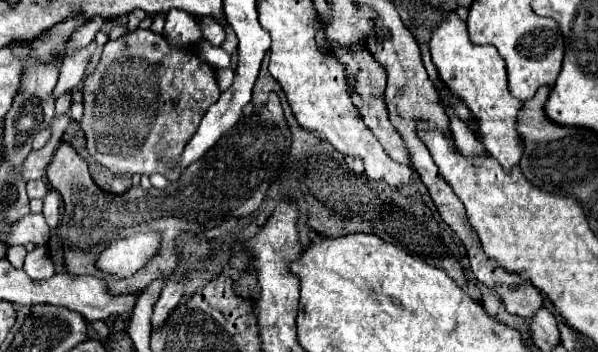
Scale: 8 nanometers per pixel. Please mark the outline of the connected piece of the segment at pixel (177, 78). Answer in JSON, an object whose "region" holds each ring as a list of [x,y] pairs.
{"region":[[[136,29],[120,39],[110,39],[104,45],[98,67],[84,79],[82,93],[84,117],[80,119],[80,125],[86,133],[86,147],[90,155],[118,177],[160,173],[170,181],[178,179],[178,157],[184,145],[196,131],[206,109],[220,97],[214,71],[202,63],[194,51],[172,49],[164,37],[150,29]]]}

